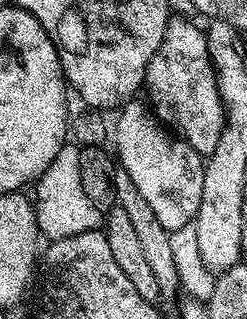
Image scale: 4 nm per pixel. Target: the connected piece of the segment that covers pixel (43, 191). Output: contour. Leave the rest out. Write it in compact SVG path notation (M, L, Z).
M67 144L59 148L59 156L47 164L47 172L35 183L35 209L37 212L37 229L46 239L66 238L79 232L98 229L103 222L102 211L87 200L83 184L79 180L79 149L76 145Z

